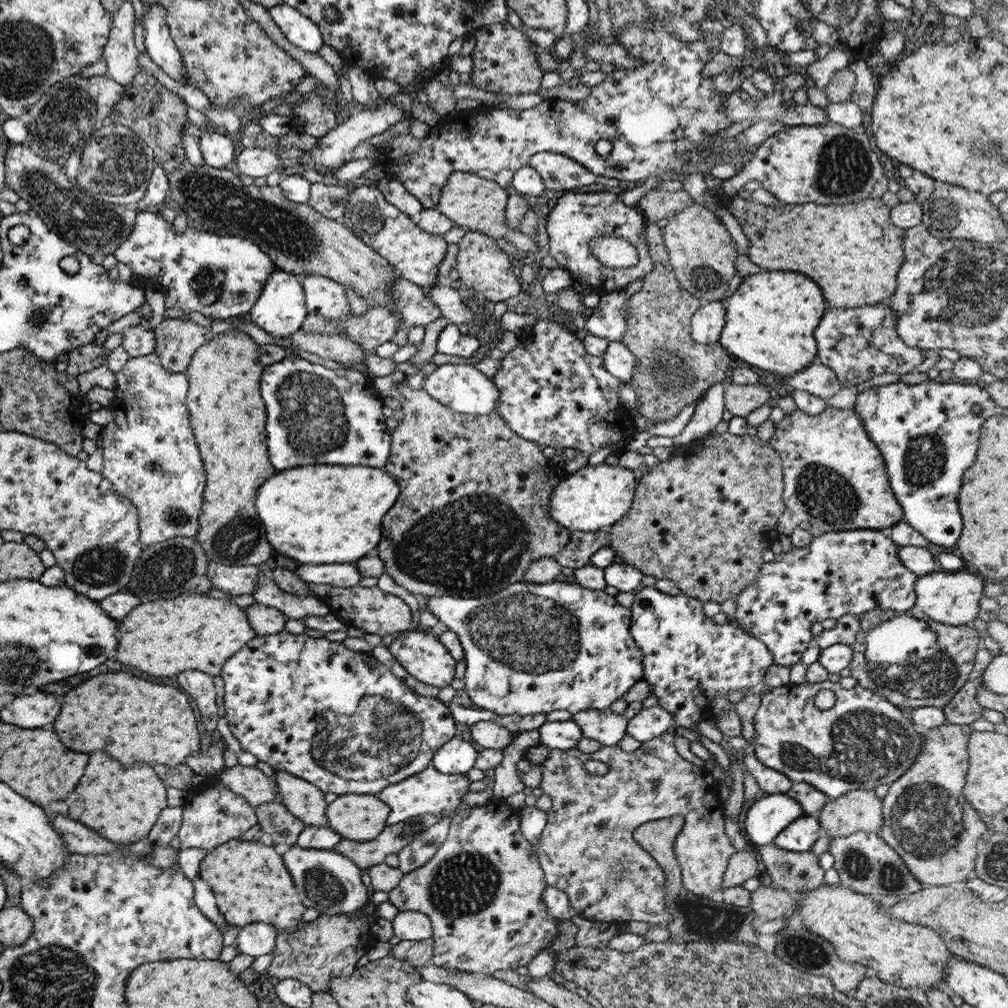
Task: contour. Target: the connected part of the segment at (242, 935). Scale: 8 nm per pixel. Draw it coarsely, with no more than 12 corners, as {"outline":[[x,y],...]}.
{"outline":[[264,923],[239,928],[235,946],[247,956],[269,954],[279,930]]}

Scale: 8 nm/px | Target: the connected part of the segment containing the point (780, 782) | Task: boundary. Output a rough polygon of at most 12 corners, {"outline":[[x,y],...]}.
{"outline":[[748,743],[740,757],[743,770],[765,794],[785,795],[792,780],[754,757]]}

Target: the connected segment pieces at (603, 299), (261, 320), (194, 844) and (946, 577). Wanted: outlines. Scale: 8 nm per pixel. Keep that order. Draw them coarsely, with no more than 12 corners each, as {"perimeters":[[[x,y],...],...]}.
{"perimeters":[[[600,293],[585,318],[593,336],[619,341],[626,329],[627,295]],[[276,268],[250,322],[286,340],[307,315],[298,276]],[[212,778],[187,791],[179,849],[212,850],[256,824],[255,809]],[[928,572],[914,604],[935,622],[967,625],[978,615],[983,580]]]}

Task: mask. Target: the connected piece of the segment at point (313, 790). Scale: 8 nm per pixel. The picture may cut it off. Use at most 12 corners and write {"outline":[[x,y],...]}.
{"outline":[[274,771],[278,801],[304,825],[326,826],[324,792]]}

